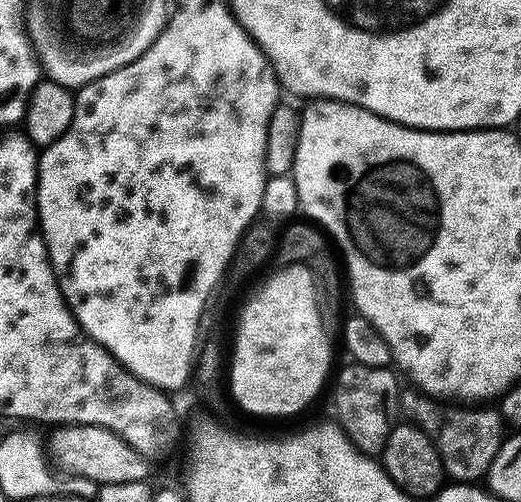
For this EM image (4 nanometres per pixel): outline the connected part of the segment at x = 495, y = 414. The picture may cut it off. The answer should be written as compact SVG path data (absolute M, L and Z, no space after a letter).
M404 388L401 393L401 409L407 412L406 420L419 426L429 435L429 439L434 443L437 455L443 464L443 472L452 482L455 483L475 483L486 478L489 467L497 455L497 451L505 440L505 422L502 412L498 408L485 409L489 407L467 407L462 409L459 403L444 403L434 397L428 397L426 393L414 388Z

